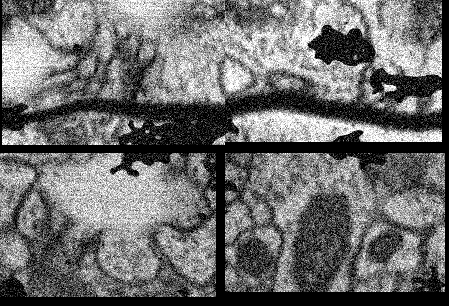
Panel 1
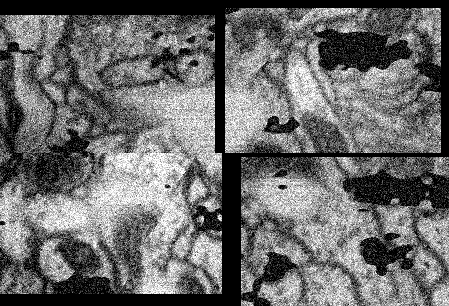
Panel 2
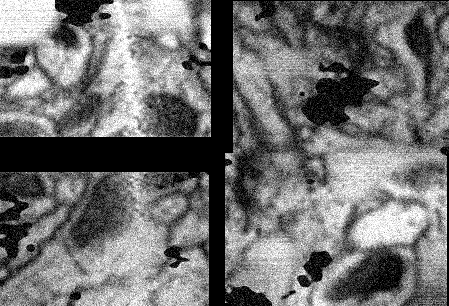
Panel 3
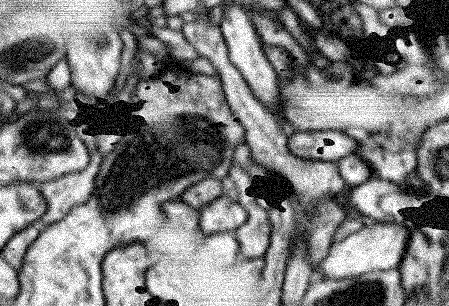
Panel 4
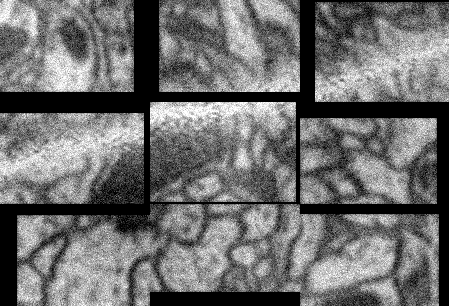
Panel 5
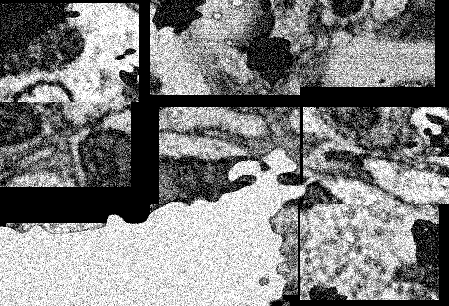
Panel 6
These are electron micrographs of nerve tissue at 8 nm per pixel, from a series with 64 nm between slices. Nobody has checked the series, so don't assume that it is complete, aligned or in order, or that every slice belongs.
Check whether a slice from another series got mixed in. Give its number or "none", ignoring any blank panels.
6

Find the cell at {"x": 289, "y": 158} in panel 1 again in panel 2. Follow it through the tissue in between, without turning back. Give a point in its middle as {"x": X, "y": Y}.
{"x": 148, "y": 184}

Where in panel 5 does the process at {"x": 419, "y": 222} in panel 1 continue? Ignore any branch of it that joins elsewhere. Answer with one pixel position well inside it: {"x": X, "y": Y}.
{"x": 375, "y": 256}

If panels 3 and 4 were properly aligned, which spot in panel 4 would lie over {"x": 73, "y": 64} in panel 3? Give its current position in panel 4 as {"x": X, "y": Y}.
{"x": 101, "y": 58}

